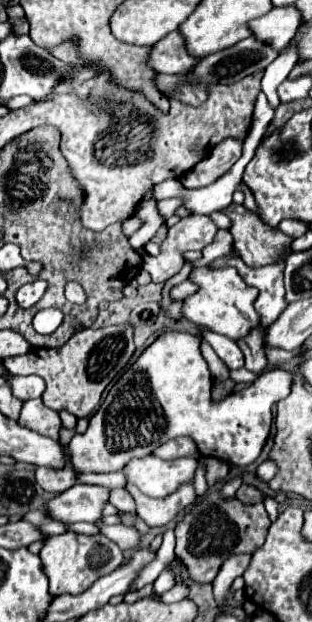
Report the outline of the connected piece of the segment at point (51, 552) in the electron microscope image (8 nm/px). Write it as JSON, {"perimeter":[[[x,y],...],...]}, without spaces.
{"perimeter":[[[64,532],[60,536],[50,536],[44,542],[44,548],[40,550],[40,558],[46,570],[46,576],[50,580],[50,592],[54,596],[58,594],[80,594],[86,588],[90,588],[102,574],[110,574],[116,570],[124,554],[116,542],[112,542],[104,534],[74,534],[74,532]]]}

